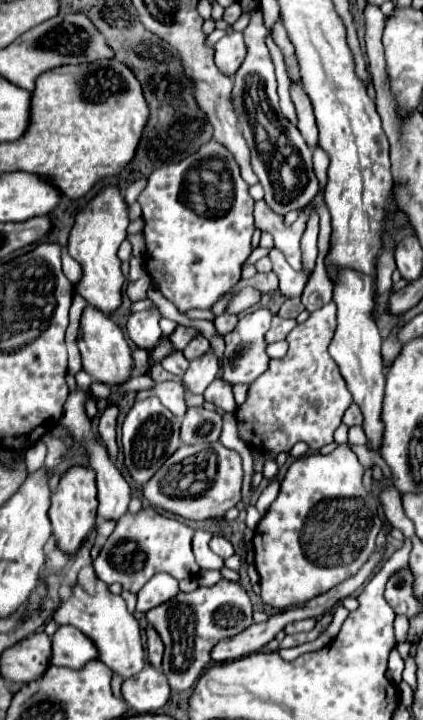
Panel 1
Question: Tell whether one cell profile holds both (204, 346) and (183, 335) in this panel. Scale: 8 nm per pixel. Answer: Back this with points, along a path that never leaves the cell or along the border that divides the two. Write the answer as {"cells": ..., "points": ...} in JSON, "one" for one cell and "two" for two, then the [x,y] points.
{"cells":"two","points":[[182,352],[197,336],[200,335]]}

